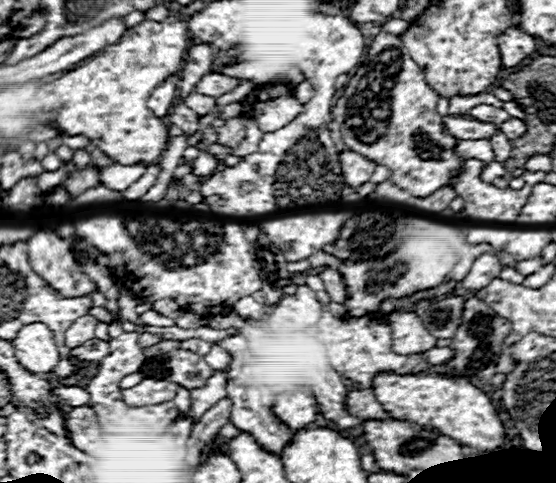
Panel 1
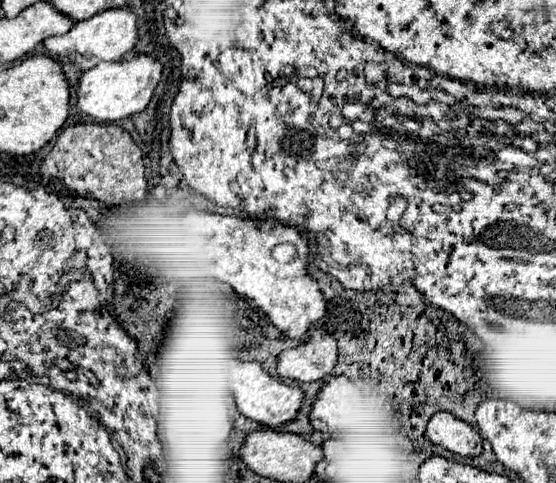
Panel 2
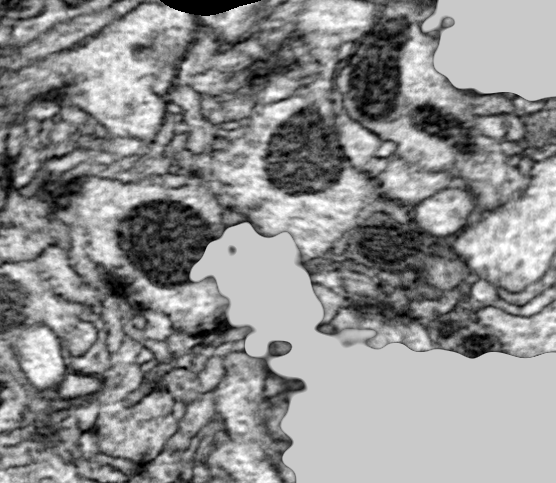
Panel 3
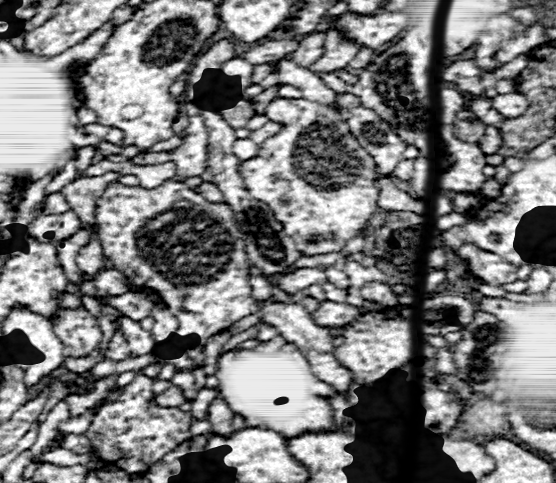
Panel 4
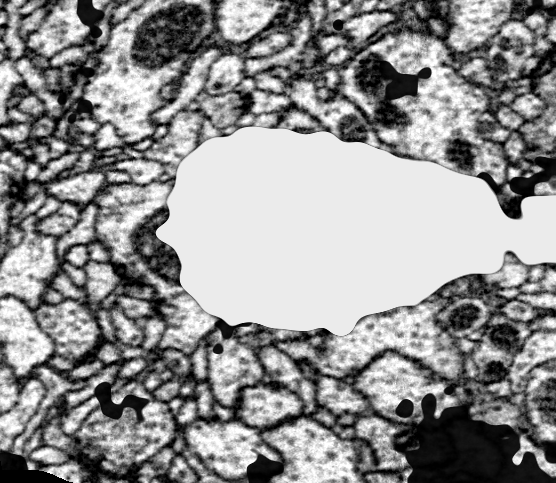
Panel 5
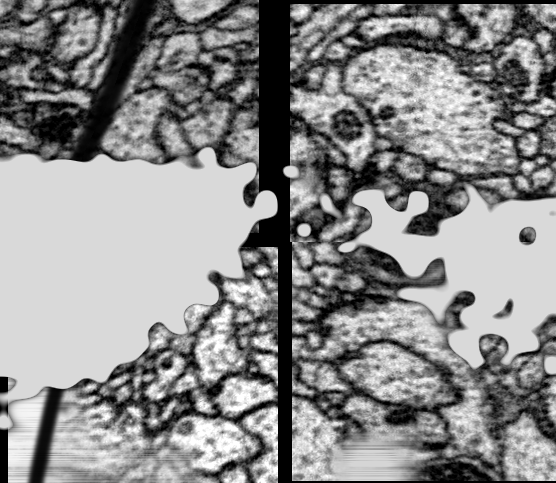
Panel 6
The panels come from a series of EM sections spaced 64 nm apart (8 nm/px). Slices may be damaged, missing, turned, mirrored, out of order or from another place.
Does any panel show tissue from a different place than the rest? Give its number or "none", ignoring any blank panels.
2

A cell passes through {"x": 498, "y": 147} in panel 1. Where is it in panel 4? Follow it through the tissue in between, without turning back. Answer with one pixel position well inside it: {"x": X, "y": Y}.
{"x": 491, "y": 140}

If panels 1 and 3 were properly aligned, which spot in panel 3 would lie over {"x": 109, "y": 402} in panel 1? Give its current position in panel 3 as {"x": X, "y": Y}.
{"x": 114, "y": 424}

